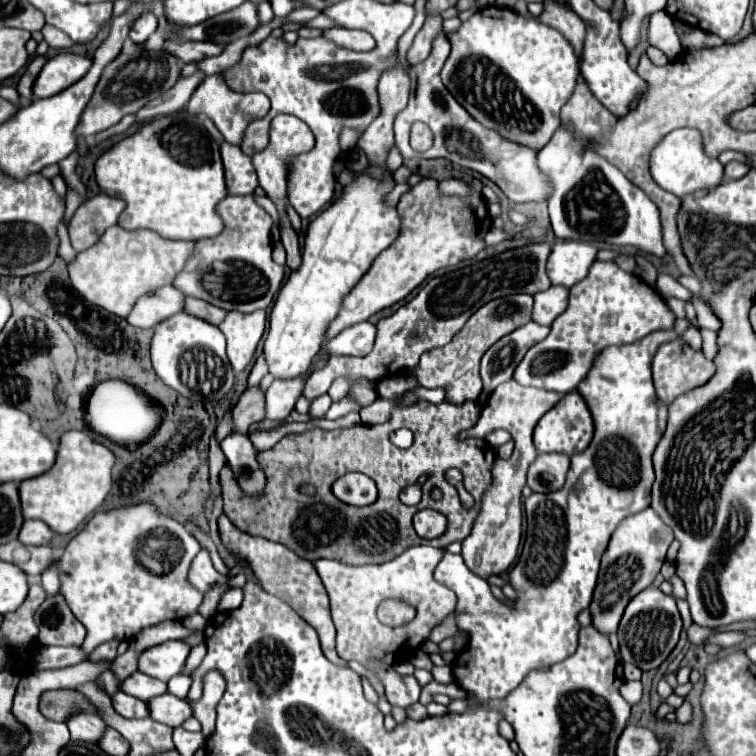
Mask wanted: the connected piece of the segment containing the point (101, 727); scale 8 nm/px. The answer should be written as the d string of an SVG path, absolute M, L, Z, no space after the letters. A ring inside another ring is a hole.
M90 713L74 715L70 717L66 725L70 729L72 741L84 741L84 743L94 743L94 745L102 741L102 735L106 731L106 723L102 723L98 715L90 715Z

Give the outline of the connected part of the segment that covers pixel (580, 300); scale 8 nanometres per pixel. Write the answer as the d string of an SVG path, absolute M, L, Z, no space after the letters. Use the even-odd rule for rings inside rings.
M594 261L586 279L568 295L566 311L552 323L544 341L528 349L514 371L514 381L556 393L570 393L586 377L594 357L608 345L626 345L660 329L674 329L676 315L664 297L644 279L622 271L614 261Z

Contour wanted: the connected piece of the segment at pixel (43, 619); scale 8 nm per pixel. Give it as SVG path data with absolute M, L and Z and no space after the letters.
M60 595L46 597L34 613L38 623L40 645L82 645L86 637L84 625L74 617L68 603Z

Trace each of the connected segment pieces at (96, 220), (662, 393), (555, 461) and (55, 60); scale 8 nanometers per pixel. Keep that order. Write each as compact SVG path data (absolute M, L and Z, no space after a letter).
M98 193L86 199L76 209L68 225L72 247L76 251L84 251L92 247L100 239L100 235L106 231L106 227L118 221L118 215L124 211L124 207L126 203L122 199L110 197L106 193Z
M680 337L676 341L664 343L652 361L652 375L654 375L654 387L656 387L656 395L668 405L672 403L678 395L684 395L688 391L692 391L694 387L700 387L706 383L706 379L710 379L714 375L714 363L706 361L702 351L694 351L690 349L690 345L686 345Z
M540 453L528 469L528 487L538 493L552 493L564 485L570 457L562 453Z
M76 53L54 55L52 59L46 61L38 79L34 81L34 87L32 87L34 99L52 97L52 95L64 91L72 83L80 81L88 73L90 67L92 67L90 57L76 55Z

